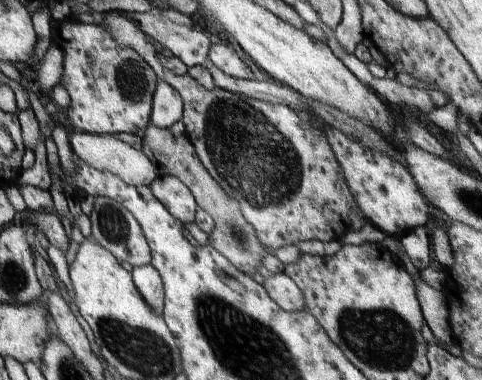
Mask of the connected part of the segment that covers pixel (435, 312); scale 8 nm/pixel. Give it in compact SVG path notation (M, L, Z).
M420 277L416 286L419 303L422 304L423 319L426 319L427 327L431 330L435 341L438 341L441 347L452 345L454 341L447 317L448 300L441 292L425 285Z

